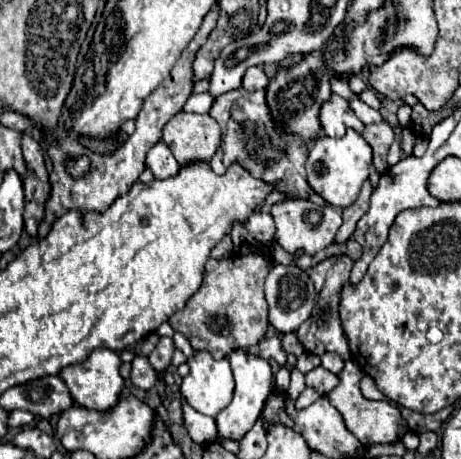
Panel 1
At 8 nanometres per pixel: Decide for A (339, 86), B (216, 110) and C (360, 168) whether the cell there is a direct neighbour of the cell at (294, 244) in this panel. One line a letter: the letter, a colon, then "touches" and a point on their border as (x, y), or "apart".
A: apart
B: touches (297, 197)
C: touches (334, 206)

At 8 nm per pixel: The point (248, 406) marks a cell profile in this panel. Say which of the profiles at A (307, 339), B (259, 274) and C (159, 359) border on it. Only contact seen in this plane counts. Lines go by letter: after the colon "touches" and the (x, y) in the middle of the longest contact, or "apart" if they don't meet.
A: apart
B: touches (237, 349)
C: apart

